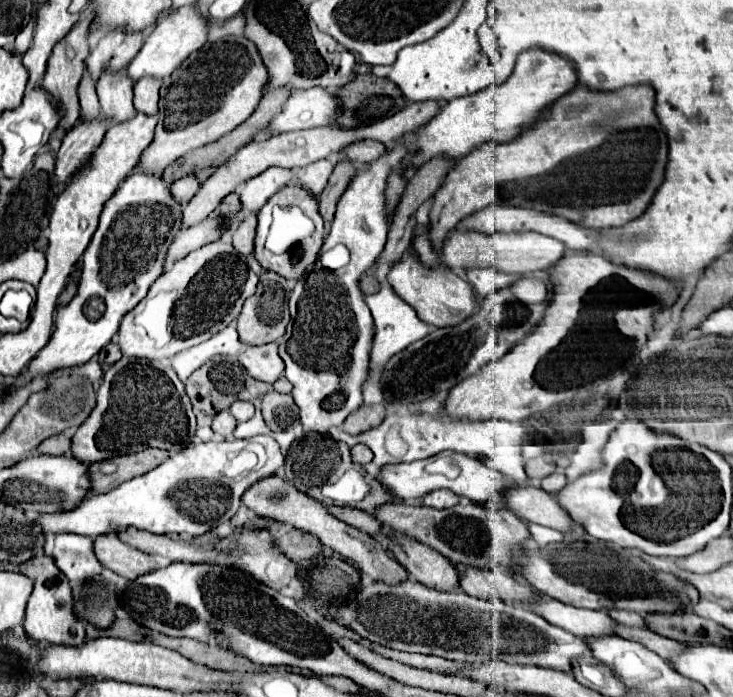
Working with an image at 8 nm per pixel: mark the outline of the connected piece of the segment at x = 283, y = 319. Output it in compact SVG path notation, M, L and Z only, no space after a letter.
M262 272L256 294L244 302L242 312L238 316L240 340L248 342L248 344L266 344L266 342L274 342L274 340L282 338L286 324L290 320L286 300L288 300L286 280L282 276L278 276L276 272Z

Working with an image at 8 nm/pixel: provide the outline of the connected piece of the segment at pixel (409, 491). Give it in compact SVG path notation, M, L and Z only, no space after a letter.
M440 452L438 456L430 456L426 460L416 462L402 462L402 464L386 464L386 468L380 468L378 482L388 488L396 500L410 500L410 498L422 498L428 492L446 488L452 490L458 496L466 496L474 502L486 502L496 492L502 492L508 488L508 482L498 470L488 468L484 462L472 456L462 456L458 452Z

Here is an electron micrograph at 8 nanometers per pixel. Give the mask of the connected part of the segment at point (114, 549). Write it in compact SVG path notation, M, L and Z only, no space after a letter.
M106 534L100 538L94 538L94 554L106 568L110 568L112 572L116 572L128 580L134 580L136 576L156 568L152 556L148 556L128 544L122 544L116 534L114 536Z

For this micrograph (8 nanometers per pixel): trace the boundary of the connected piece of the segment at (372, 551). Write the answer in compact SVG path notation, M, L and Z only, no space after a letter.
M276 474L268 476L266 480L260 480L258 484L252 484L244 492L242 504L246 504L258 516L280 520L280 522L290 524L298 530L310 532L312 536L318 536L318 540L322 540L322 544L326 544L326 548L330 548L332 552L340 554L342 558L354 562L360 568L360 572L368 574L372 580L382 580L386 584L402 584L402 580L408 580L406 568L402 568L398 564L398 560L394 560L382 544L378 544L366 532L362 532L354 526L348 526L346 522L338 520L336 516L330 516L330 512L326 512L324 504L318 504L318 500L310 500L304 492L298 492L292 484L284 482Z

